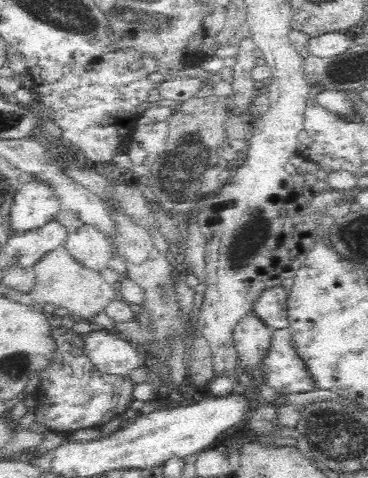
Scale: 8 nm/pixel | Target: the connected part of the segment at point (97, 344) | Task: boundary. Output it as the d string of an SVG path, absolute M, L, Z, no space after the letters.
M96 328L83 336L83 351L92 365L106 375L127 376L144 365L142 355L116 331Z

